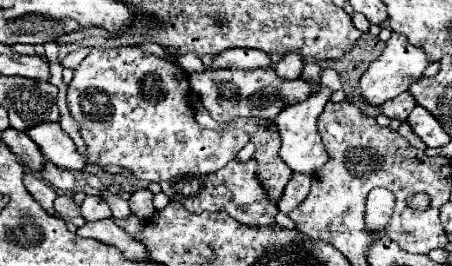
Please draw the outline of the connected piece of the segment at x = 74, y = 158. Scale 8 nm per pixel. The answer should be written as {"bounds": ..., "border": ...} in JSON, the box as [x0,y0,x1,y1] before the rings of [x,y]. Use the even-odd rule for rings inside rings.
{"bounds":[26,123,84,169],"border":[[[42,123],[26,131],[26,135],[40,147],[42,155],[62,169],[84,169],[84,159],[76,151],[74,141],[62,131],[58,123]]]}

